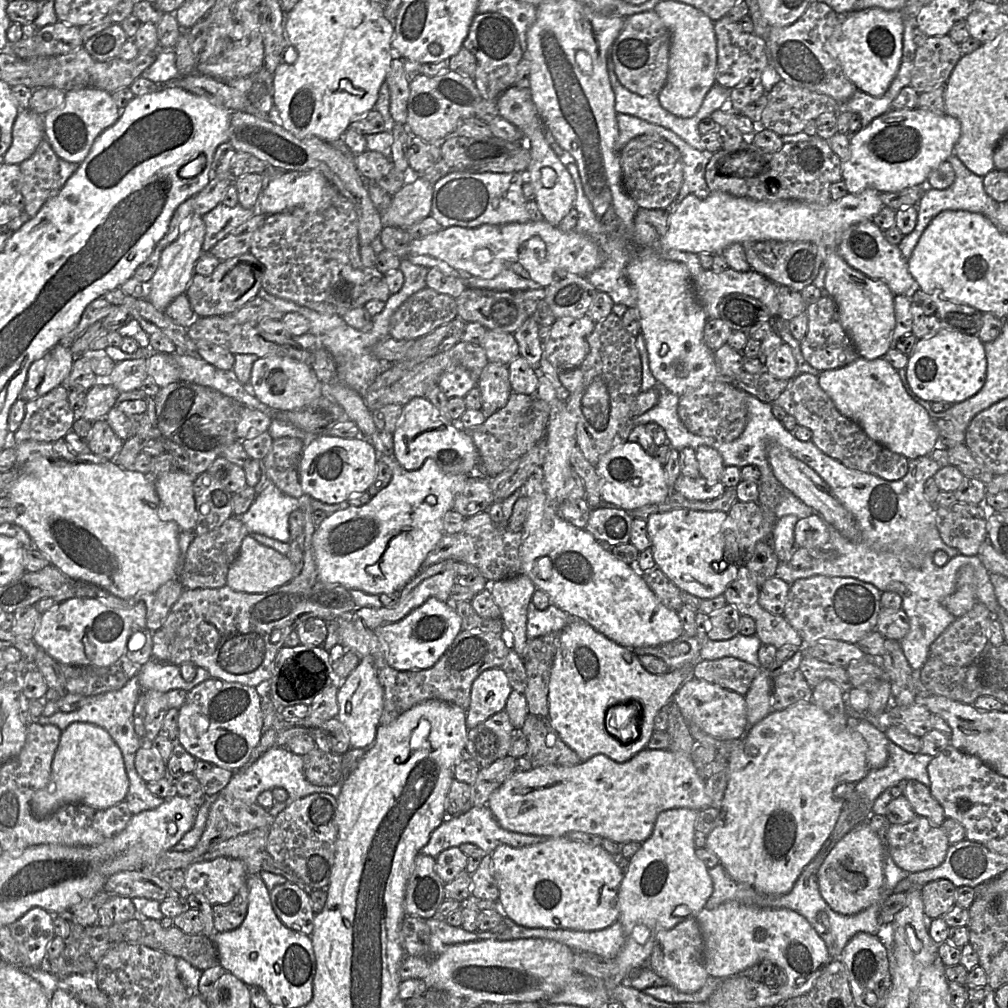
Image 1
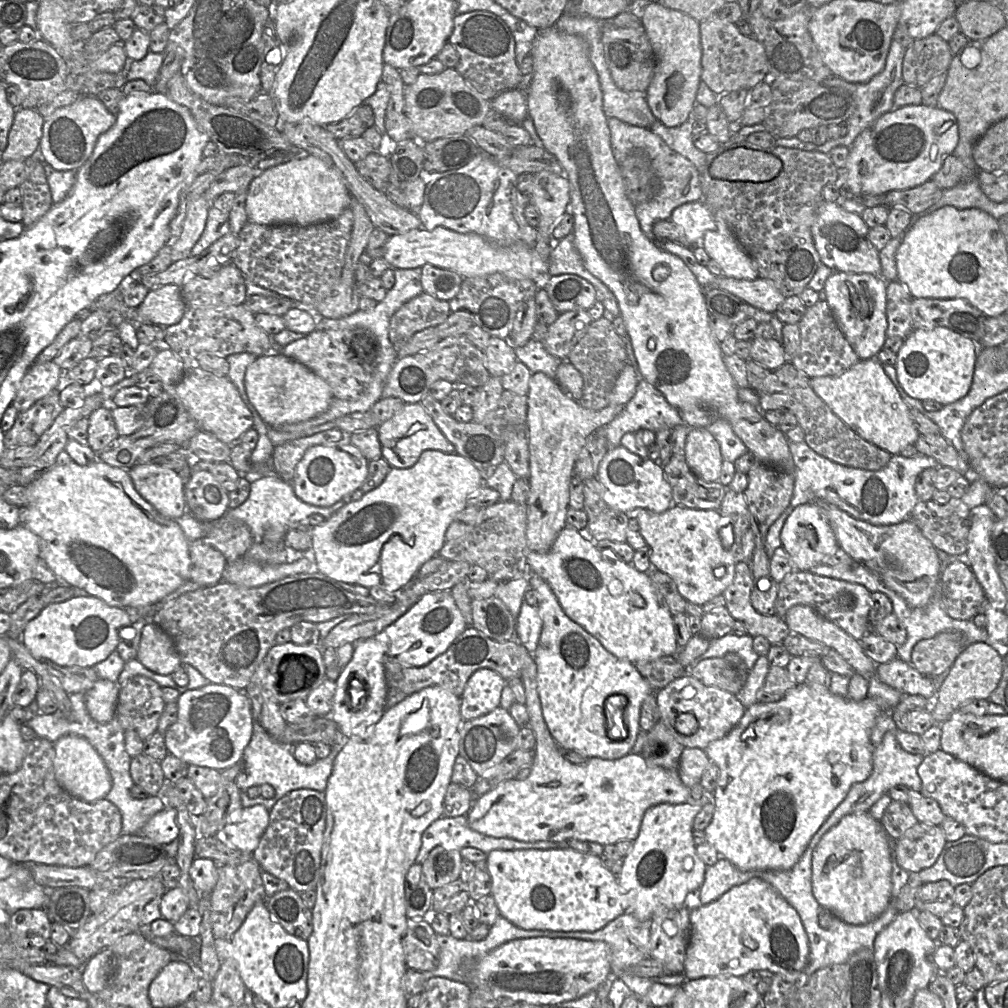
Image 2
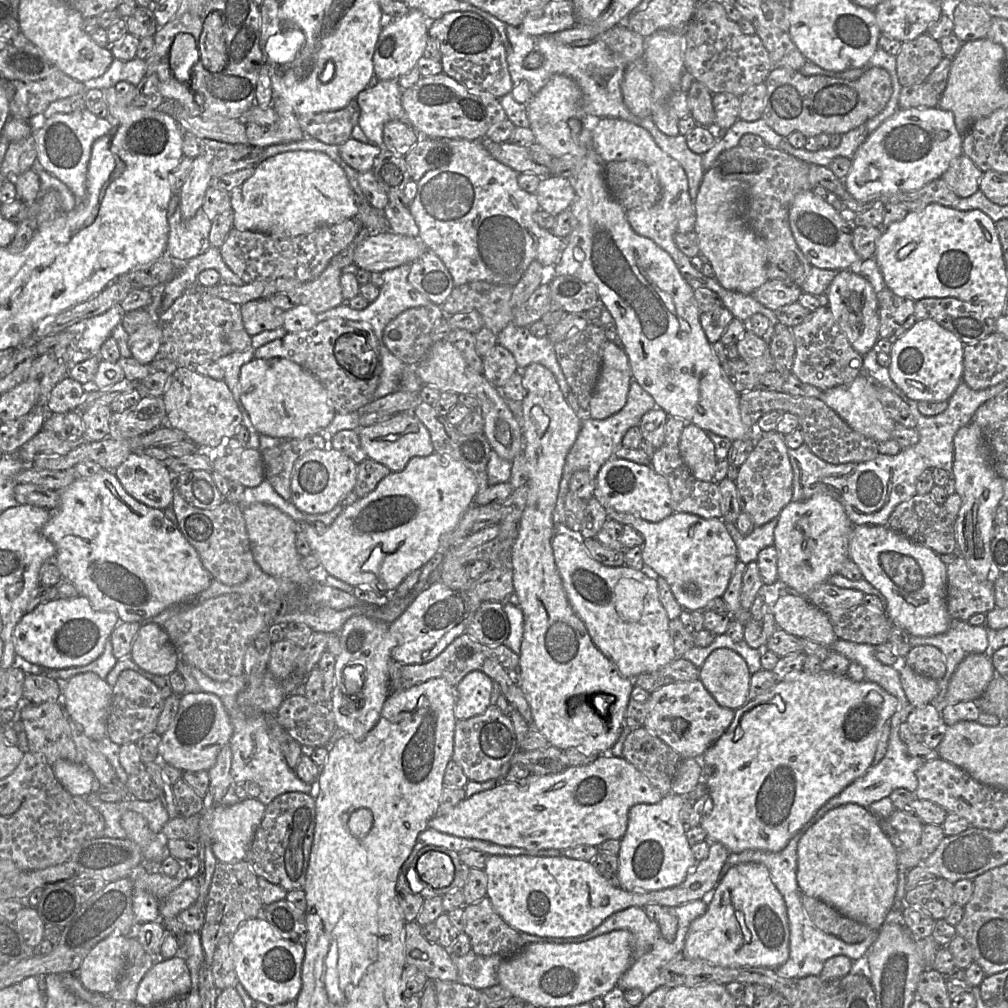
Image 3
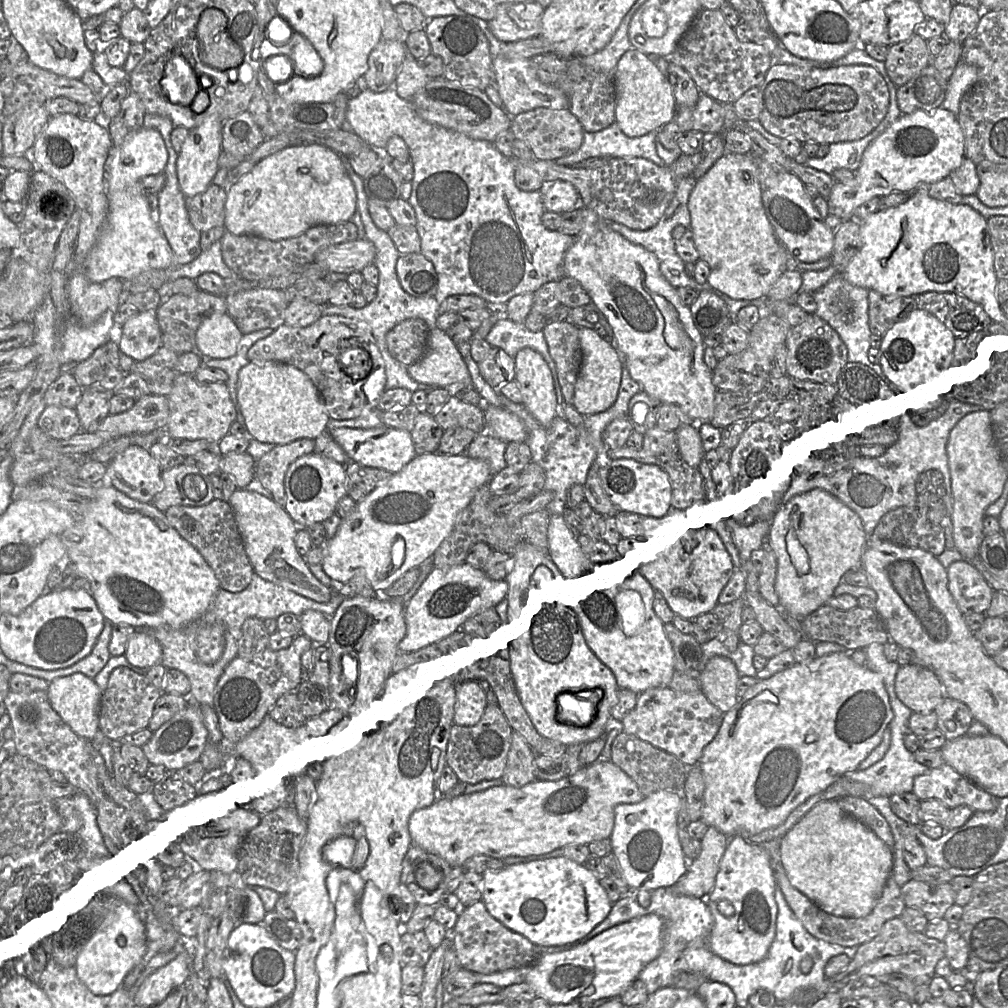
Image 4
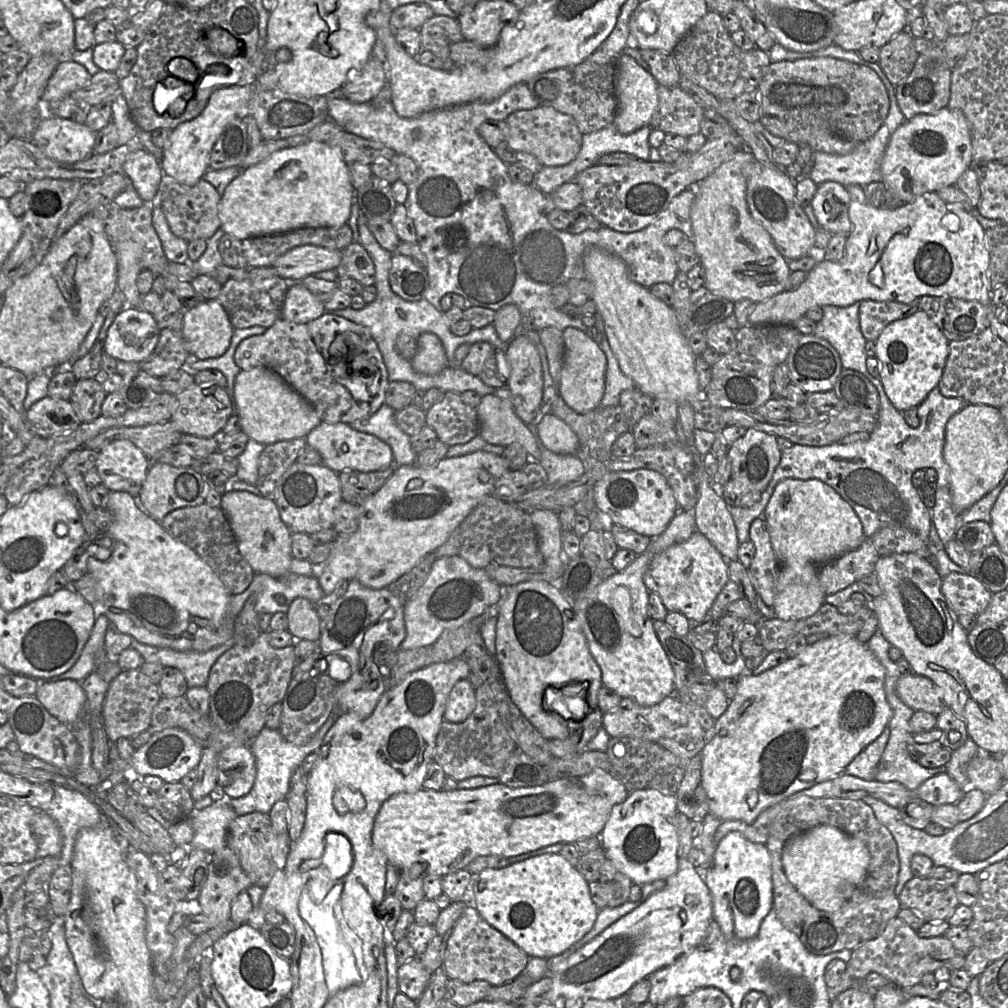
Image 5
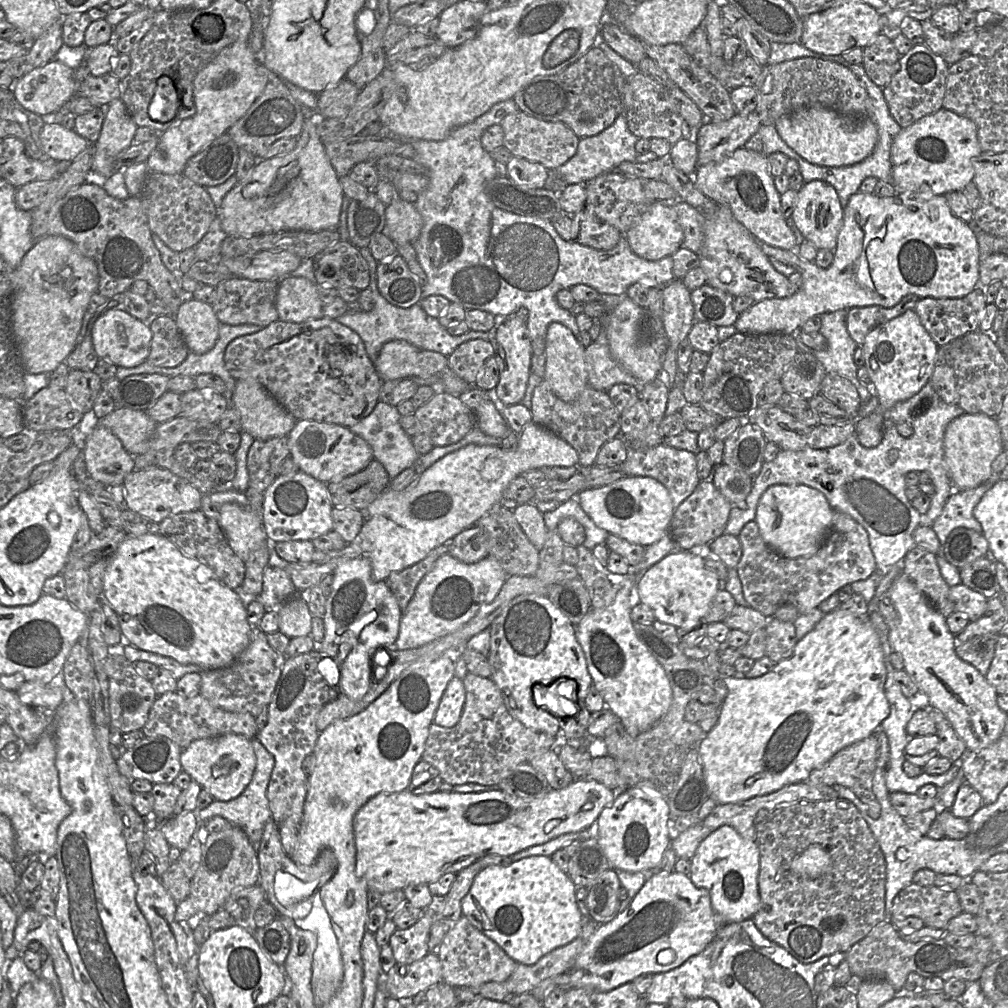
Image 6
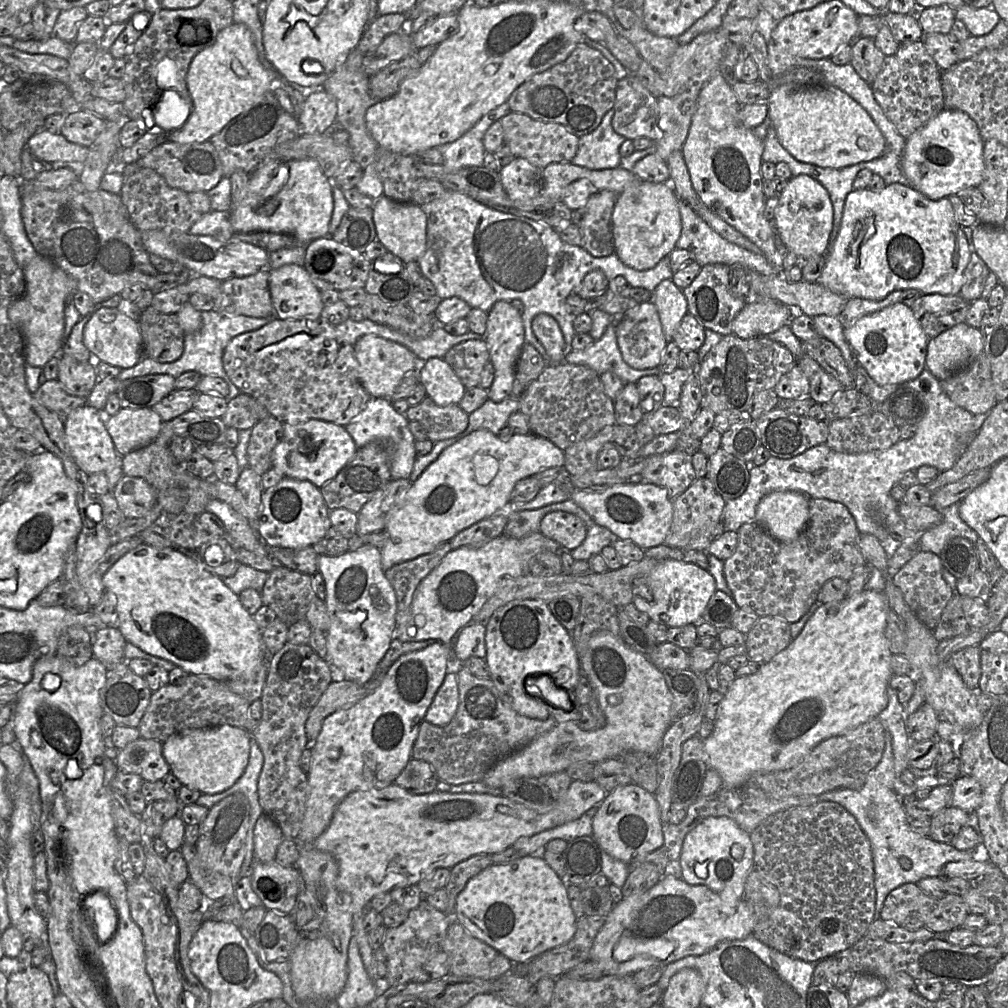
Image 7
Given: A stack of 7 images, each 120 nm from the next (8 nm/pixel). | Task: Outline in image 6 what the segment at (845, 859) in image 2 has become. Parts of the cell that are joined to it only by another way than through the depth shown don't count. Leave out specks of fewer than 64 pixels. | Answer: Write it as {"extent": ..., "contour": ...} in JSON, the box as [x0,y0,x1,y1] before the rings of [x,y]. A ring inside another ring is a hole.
{"extent":[791,844,831,879],"contour":[[[812,844],[792,860],[791,869],[803,878],[815,879],[827,873],[831,865],[828,851],[819,844]]]}

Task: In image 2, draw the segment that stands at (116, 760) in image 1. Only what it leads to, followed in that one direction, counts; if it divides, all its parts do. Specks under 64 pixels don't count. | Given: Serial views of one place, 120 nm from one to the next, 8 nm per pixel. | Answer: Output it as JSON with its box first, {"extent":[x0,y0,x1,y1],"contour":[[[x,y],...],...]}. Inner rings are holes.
{"extent":[53,734,112,802],"contour":[[[68,734],[53,743],[53,769],[58,784],[70,795],[87,802],[104,799],[112,786],[107,766],[84,737]]]}

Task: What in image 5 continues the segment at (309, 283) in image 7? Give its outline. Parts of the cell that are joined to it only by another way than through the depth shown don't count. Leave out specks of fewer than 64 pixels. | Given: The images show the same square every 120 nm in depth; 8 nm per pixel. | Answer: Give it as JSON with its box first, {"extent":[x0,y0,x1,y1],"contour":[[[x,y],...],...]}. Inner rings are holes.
{"extent":[282,281,327,323],"contour":[[[299,281],[291,282],[282,307],[282,318],[295,323],[307,323],[327,313],[319,300]]]}

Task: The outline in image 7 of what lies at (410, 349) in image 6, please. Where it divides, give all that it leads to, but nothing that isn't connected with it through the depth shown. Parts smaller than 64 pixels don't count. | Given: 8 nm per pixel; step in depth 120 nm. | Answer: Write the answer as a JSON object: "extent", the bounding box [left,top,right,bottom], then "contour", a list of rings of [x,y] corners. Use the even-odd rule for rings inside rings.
{"extent":[353,334,424,398],"contour":[[[374,334],[362,336],[353,347],[358,361],[359,379],[372,398],[389,398],[403,377],[418,370],[424,363],[407,347]]]}

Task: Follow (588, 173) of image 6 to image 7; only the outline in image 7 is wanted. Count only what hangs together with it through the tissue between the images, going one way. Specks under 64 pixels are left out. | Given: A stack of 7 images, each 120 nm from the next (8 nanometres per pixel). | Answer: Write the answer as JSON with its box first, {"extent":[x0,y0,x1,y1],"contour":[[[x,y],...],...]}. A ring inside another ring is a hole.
{"extent":[570,109,626,170],"contour":[[[613,109],[606,112],[597,128],[579,138],[577,153],[570,163],[589,170],[619,167],[619,148],[626,138],[613,129],[613,115]]]}

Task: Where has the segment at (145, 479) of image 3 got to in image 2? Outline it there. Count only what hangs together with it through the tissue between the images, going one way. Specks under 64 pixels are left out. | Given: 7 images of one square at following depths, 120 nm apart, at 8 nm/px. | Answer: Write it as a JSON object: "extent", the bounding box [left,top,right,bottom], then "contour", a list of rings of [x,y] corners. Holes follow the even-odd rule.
{"extent":[129,464,188,519],"contour":[[[136,464],[129,471],[138,494],[167,519],[177,519],[188,512],[184,495],[184,482],[178,472],[159,464]]]}

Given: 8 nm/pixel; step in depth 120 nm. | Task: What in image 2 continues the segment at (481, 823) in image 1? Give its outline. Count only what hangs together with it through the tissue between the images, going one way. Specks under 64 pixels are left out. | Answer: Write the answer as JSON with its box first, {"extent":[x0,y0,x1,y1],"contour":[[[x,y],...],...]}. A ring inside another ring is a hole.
{"extent":[414,815,558,864],"contour":[[[466,815],[453,818],[443,817],[433,821],[423,832],[421,847],[414,864],[421,864],[435,847],[446,850],[477,848],[488,854],[492,850],[558,849],[558,842],[522,842],[509,838],[486,836],[470,828]]]}

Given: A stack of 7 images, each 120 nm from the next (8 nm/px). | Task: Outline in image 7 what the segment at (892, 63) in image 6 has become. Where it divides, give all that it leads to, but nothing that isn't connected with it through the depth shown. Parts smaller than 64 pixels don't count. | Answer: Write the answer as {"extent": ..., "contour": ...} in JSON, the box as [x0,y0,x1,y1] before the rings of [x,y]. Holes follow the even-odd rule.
{"extent":[850,38,885,85],"contour":[[[857,38],[851,44],[850,65],[869,85],[882,69],[885,55],[875,46],[872,38]]]}

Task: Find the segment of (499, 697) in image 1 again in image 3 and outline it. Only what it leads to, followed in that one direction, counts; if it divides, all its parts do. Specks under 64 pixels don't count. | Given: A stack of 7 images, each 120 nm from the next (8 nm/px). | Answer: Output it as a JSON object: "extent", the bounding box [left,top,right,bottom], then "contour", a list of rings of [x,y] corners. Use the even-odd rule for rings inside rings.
{"extent":[455,672,493,720],"contour":[[[469,672],[455,687],[455,718],[466,720],[484,713],[491,705],[493,683],[483,672]]]}

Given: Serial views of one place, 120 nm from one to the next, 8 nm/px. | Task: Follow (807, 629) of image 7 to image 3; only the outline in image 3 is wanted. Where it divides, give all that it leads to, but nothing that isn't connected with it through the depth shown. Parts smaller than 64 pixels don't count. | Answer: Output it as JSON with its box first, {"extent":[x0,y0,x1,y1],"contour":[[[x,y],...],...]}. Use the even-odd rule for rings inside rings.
{"extent":[700,671,897,853],"contour":[[[804,671],[788,674],[771,690],[748,700],[744,706],[735,710],[735,716],[729,728],[700,758],[704,766],[702,780],[707,784],[708,796],[712,802],[710,812],[700,825],[707,834],[706,840],[721,843],[730,853],[740,853],[746,850],[767,852],[783,850],[822,806],[869,770],[875,757],[882,728],[895,714],[897,707],[897,698],[876,683],[867,680],[855,682],[847,675],[837,675],[824,671],[815,674]]]}

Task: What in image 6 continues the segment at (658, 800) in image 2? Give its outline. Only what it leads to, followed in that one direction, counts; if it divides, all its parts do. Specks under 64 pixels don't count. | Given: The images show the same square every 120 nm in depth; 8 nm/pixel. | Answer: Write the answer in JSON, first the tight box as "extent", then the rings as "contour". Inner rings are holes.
{"extent":[353,779,616,894],"contour":[[[575,779],[567,787],[559,790],[550,790],[547,794],[536,799],[523,799],[509,795],[502,790],[486,792],[442,792],[431,794],[413,794],[410,790],[394,793],[380,793],[369,799],[356,813],[353,820],[353,830],[356,846],[355,874],[367,884],[369,891],[377,891],[381,894],[392,890],[403,890],[405,887],[416,884],[429,884],[439,879],[446,873],[455,873],[480,860],[486,855],[511,856],[531,846],[544,844],[553,838],[567,833],[579,832],[592,825],[599,817],[601,811],[609,806],[615,798],[616,792],[607,788],[595,780]]]}

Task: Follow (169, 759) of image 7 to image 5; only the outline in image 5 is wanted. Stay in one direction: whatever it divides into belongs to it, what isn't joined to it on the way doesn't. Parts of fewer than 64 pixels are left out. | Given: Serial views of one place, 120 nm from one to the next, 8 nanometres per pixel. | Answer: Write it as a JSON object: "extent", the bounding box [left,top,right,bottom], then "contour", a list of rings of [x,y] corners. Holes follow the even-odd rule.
{"extent":[217,746,256,798],"contour":[[[231,746],[218,757],[217,785],[230,798],[245,796],[256,777],[256,762],[249,746]]]}

